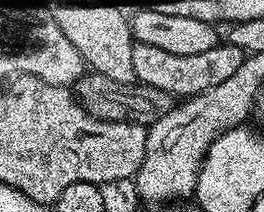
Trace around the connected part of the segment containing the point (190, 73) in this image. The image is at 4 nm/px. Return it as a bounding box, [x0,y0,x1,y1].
[134,42,246,98]

